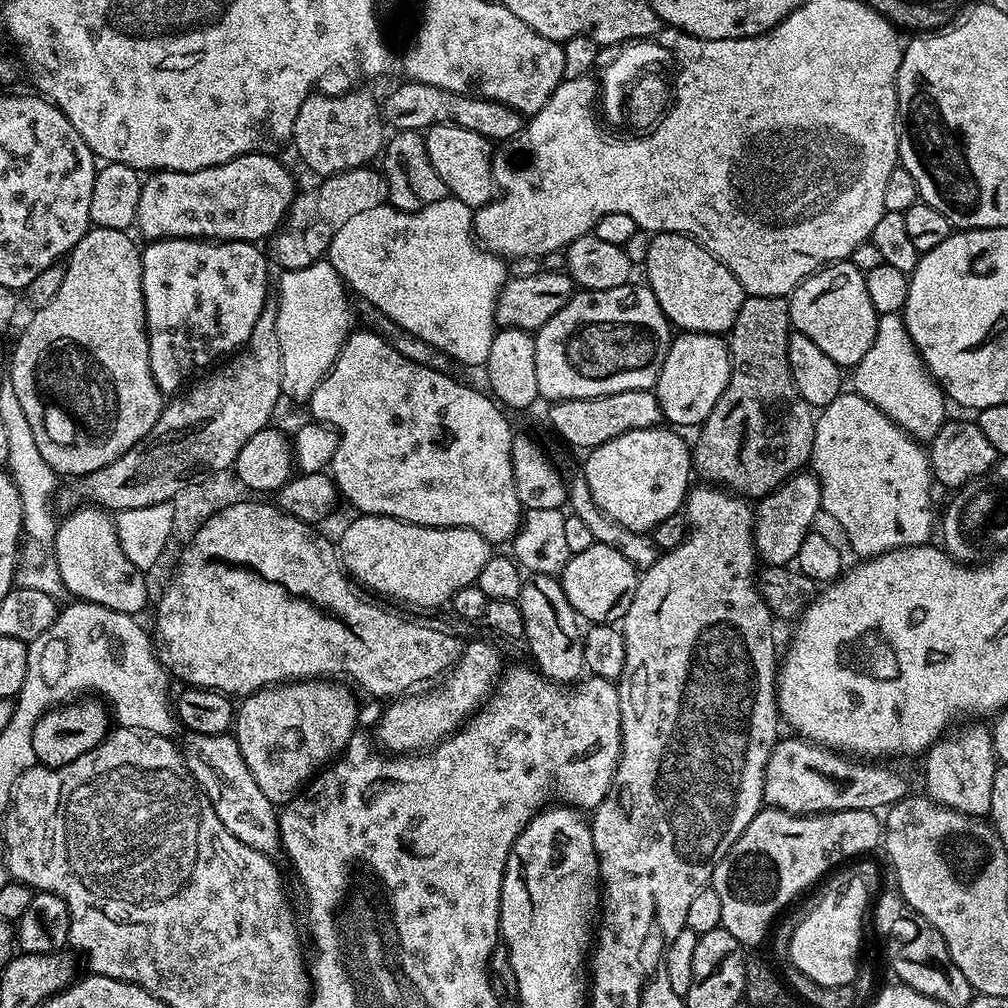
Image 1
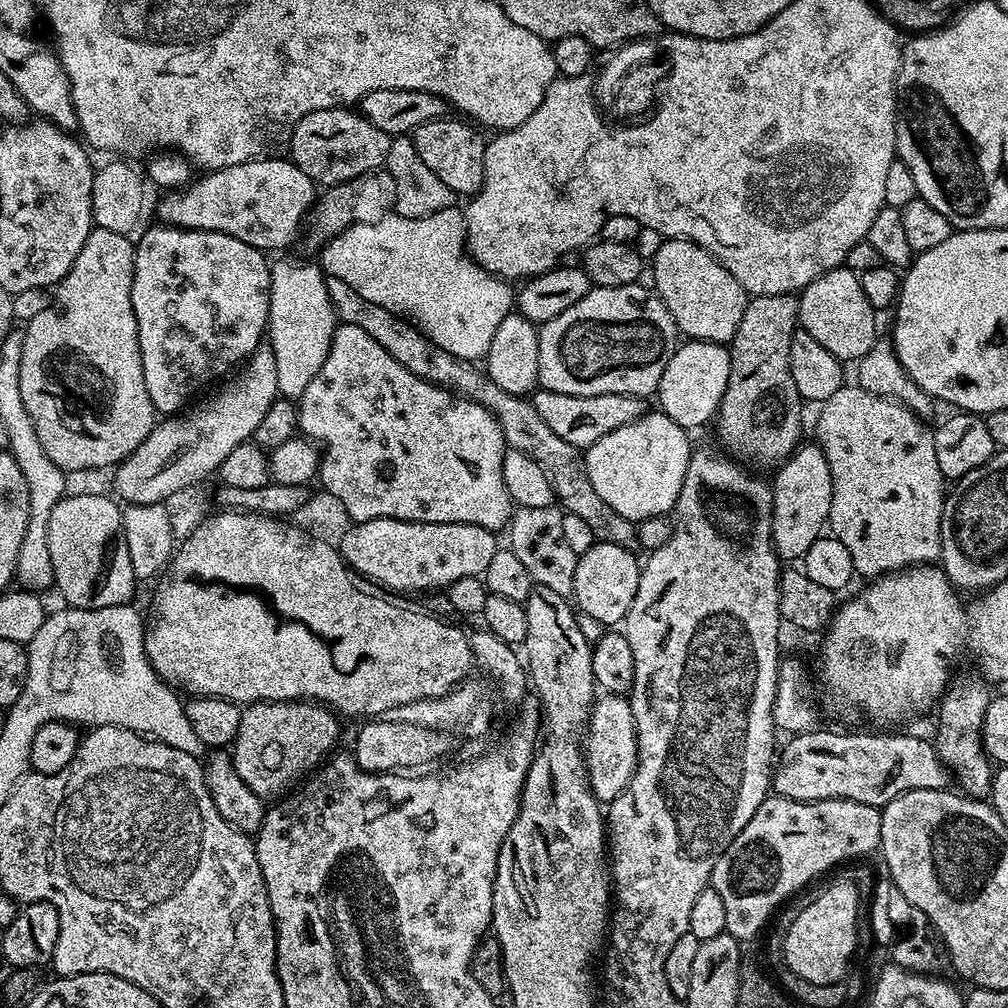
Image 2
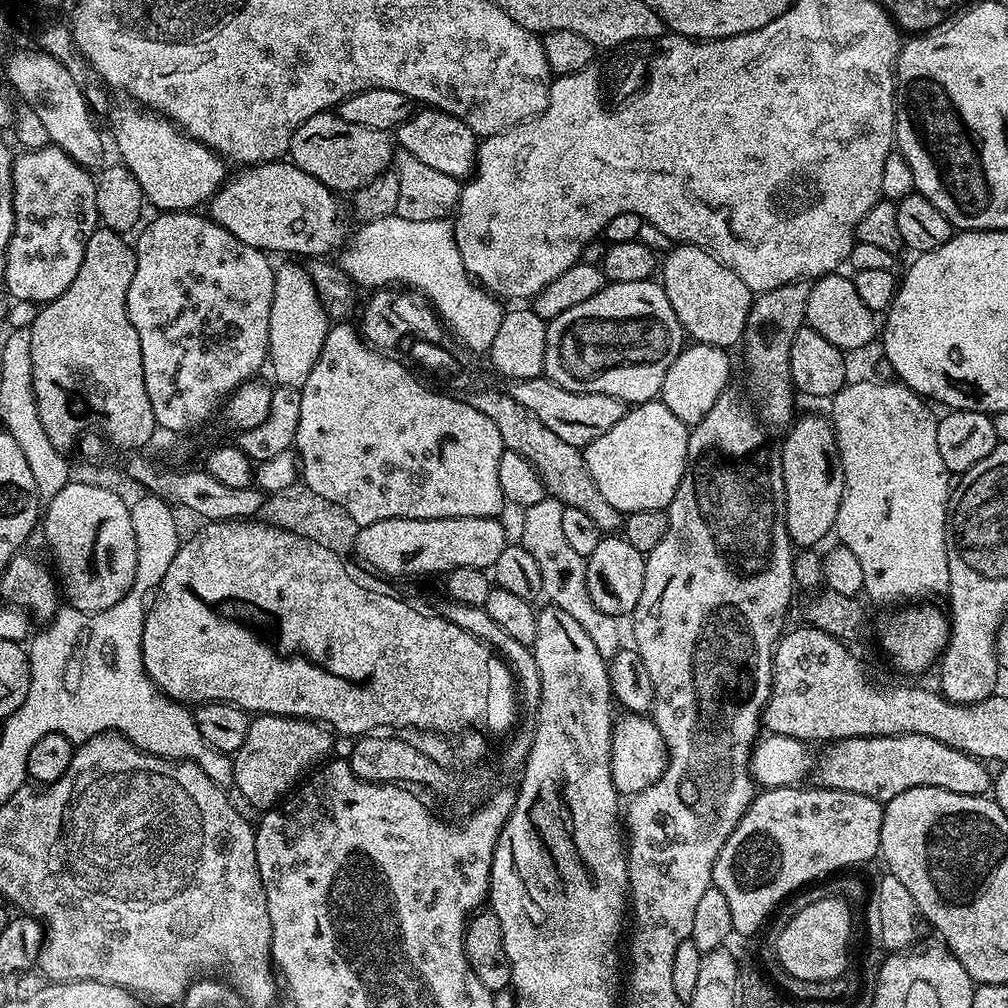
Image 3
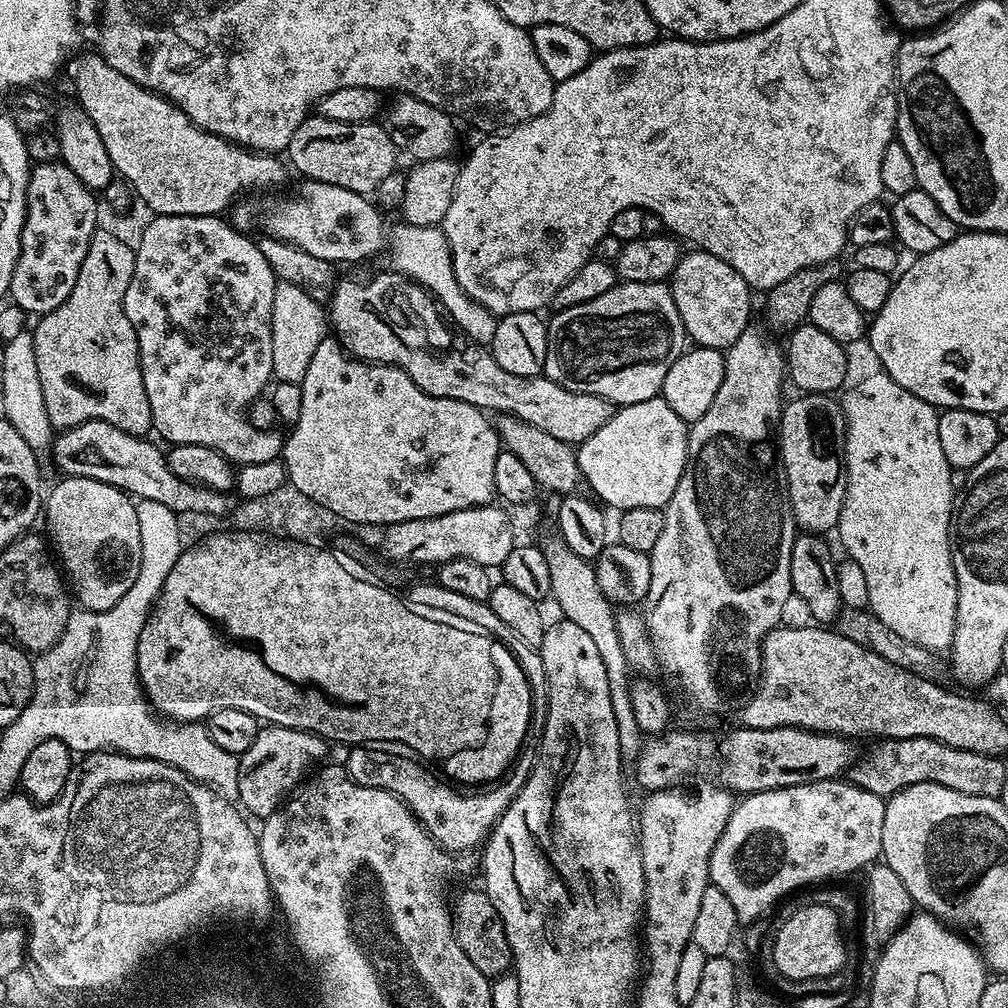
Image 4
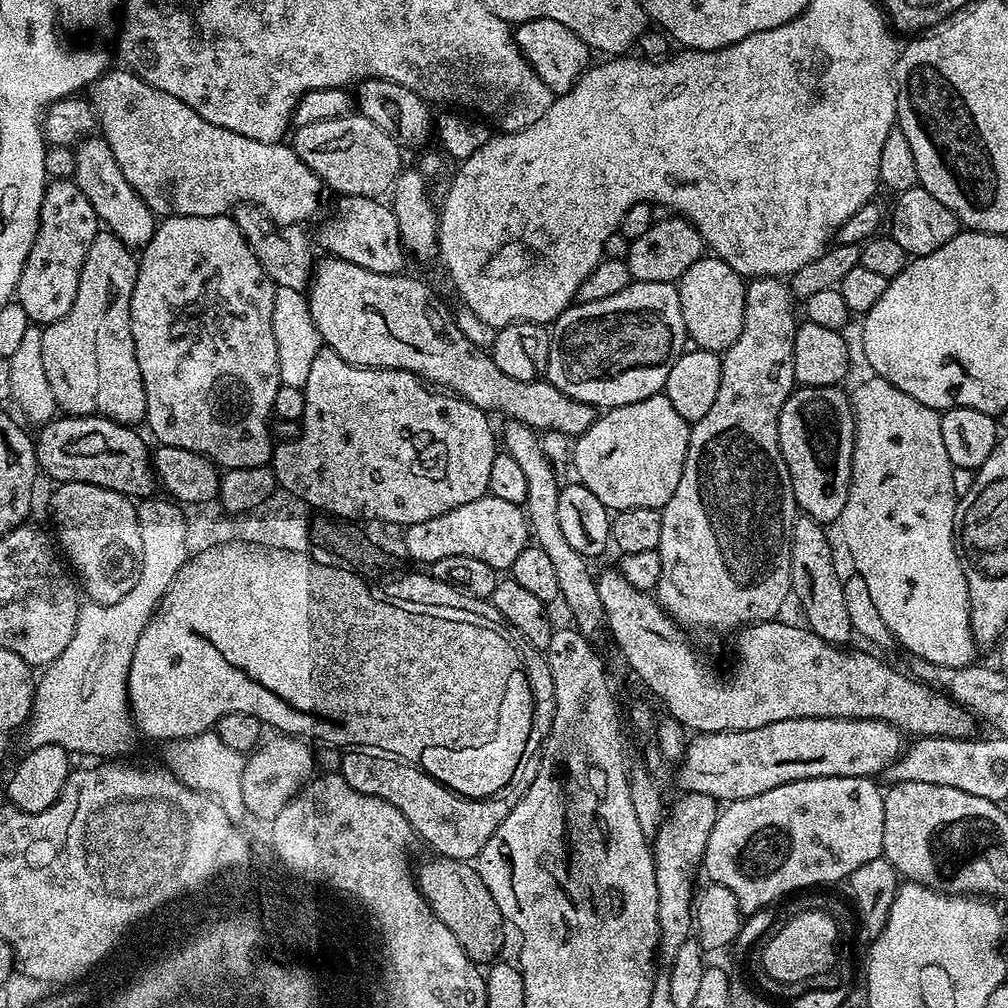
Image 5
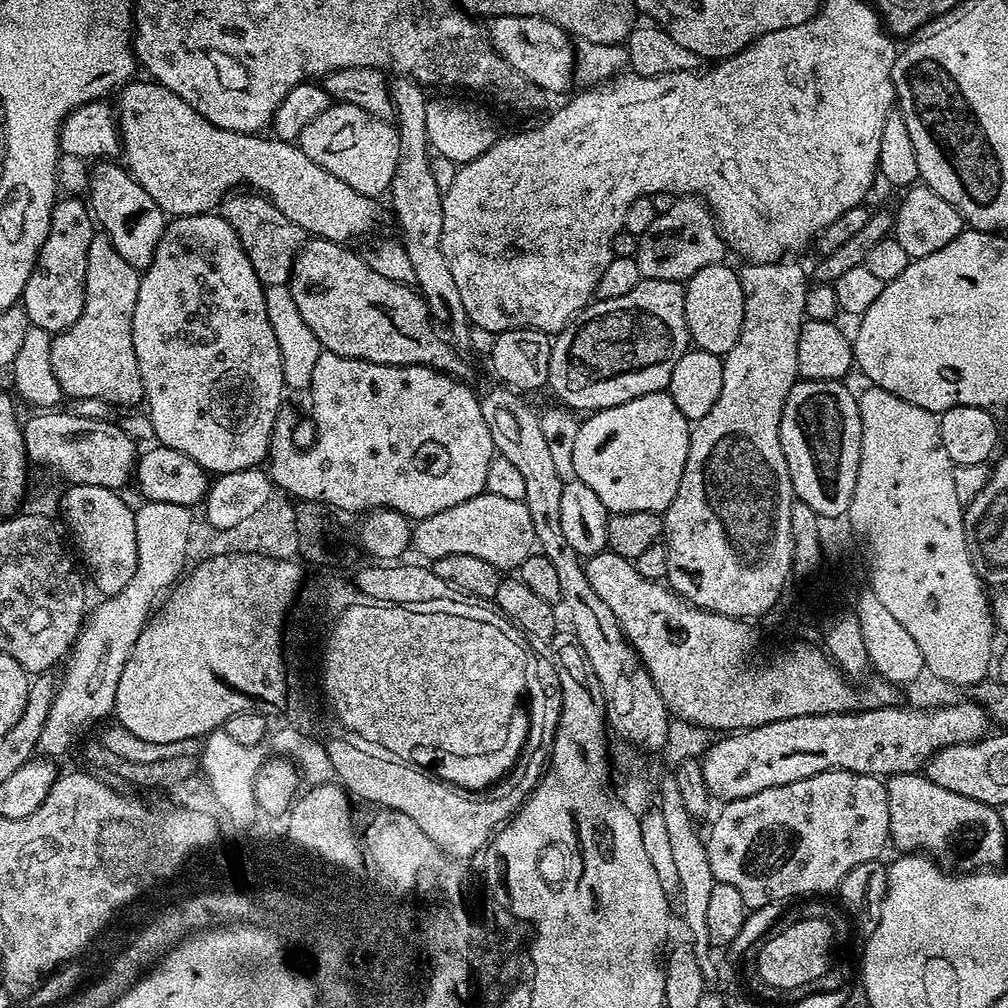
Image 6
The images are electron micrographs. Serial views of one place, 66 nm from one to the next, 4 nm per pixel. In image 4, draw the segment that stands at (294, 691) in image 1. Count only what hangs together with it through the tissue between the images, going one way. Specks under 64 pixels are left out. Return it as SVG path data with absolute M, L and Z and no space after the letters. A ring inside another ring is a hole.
M261 727L250 748L239 755L239 805L263 820L281 807L285 798L307 777L306 772L327 752L324 737L315 736L313 732L297 728Z

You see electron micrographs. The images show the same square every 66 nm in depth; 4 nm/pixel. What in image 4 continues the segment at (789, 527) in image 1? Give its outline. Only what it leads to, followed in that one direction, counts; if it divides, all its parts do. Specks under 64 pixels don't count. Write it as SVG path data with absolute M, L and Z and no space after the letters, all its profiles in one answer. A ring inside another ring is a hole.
M811 394L797 395L797 400L792 400L783 405L778 421L778 455L780 463L784 466L784 473L788 479L788 497L790 498L790 506L792 513L796 519L797 529L803 530L808 534L828 534L828 531L835 529L840 522L840 515L842 514L842 502L844 495L848 489L848 475L844 472L844 449L842 447L844 442L844 410L841 401L835 395L829 394L827 396L814 396Z

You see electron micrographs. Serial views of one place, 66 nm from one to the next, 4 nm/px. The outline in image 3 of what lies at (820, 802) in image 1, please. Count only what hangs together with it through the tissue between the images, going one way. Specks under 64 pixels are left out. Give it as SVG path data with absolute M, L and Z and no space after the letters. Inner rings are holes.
M906 734L905 736L859 736L858 738L846 738L845 740L838 740L827 745L828 748L824 753L819 753L818 759L814 764L815 783L822 788L837 788L838 790L846 790L850 794L866 794L866 798L874 798L881 802L892 800L898 794L902 794L911 788L921 788L922 786L934 786L942 790L954 790L954 794L970 794L971 796L983 796L993 787L994 776L990 771L988 773L989 765L983 760L976 759L975 756L968 756L964 752L959 752L957 748L946 746L942 742L938 742L934 738L926 738L926 734Z

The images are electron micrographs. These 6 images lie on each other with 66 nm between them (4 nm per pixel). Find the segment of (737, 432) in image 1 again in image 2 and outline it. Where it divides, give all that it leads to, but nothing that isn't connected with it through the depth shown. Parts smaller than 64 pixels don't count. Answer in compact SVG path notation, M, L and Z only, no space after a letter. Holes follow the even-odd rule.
M795 295L752 296L730 342L730 378L720 399L720 410L714 417L714 425L723 451L756 470L775 469L802 443L800 431L804 428L805 405L798 394L798 386L794 386L794 374L790 374L790 342L798 331L799 318L800 301Z

